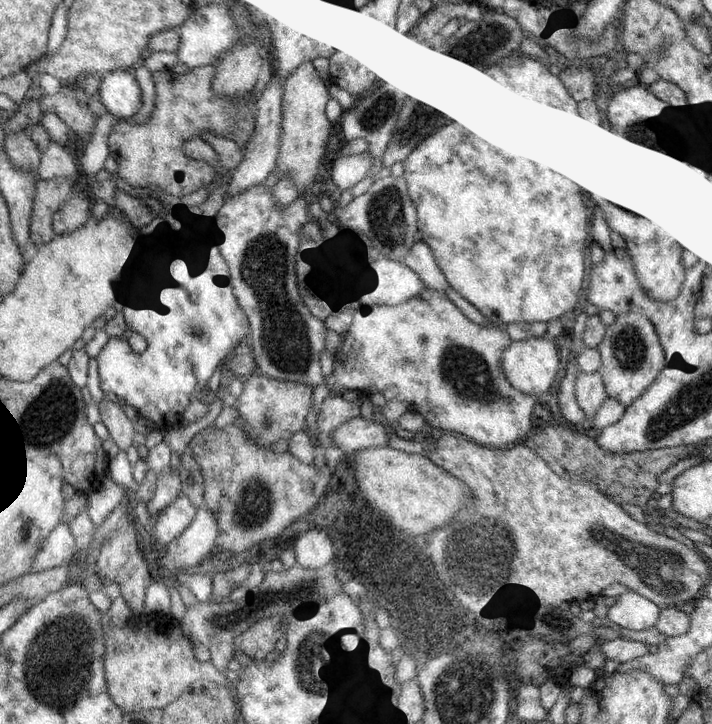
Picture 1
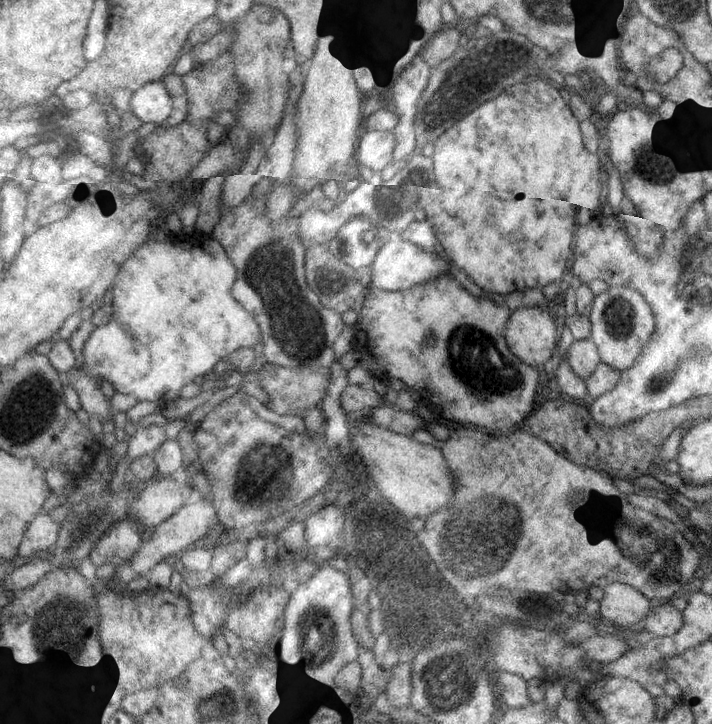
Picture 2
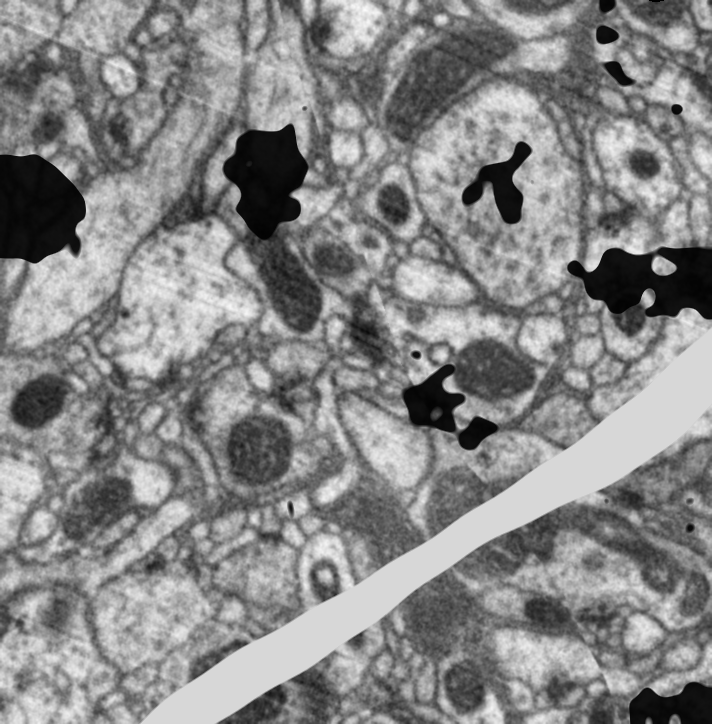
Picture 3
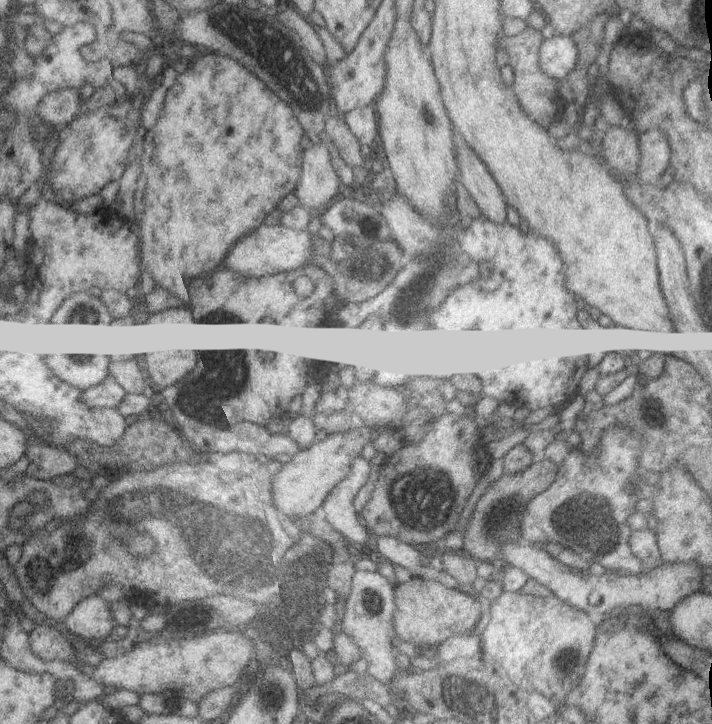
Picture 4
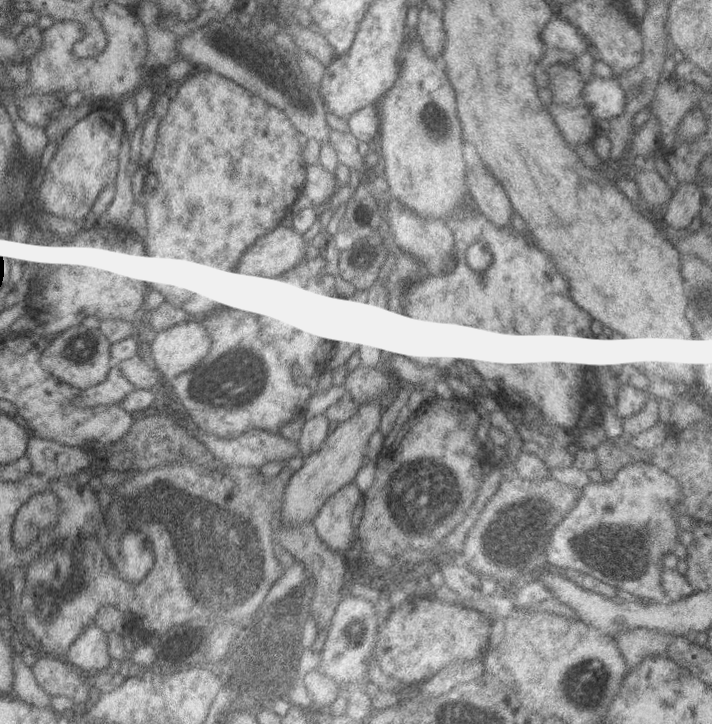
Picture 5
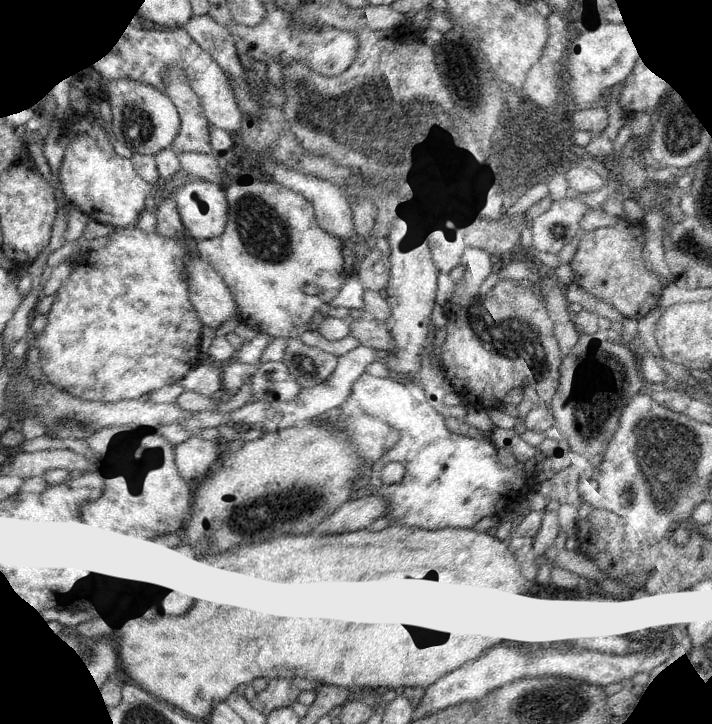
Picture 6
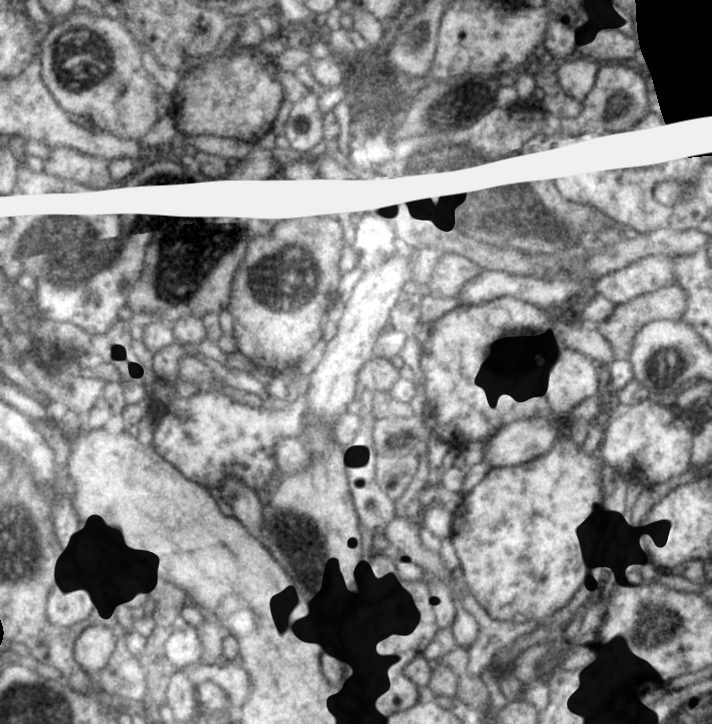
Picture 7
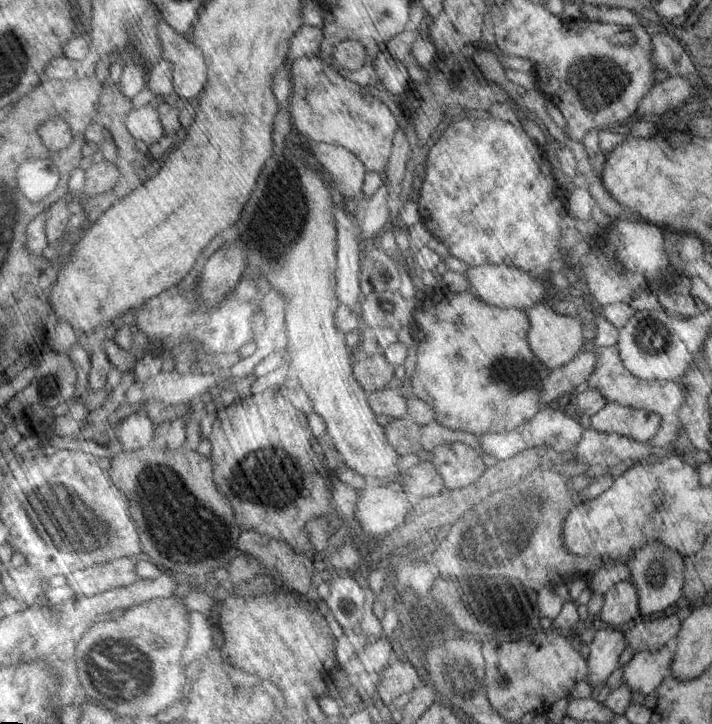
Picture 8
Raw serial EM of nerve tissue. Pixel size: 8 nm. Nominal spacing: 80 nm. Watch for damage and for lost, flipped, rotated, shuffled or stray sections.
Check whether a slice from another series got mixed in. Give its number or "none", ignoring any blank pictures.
none

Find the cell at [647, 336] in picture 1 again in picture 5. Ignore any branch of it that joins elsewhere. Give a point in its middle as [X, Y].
[78, 357]

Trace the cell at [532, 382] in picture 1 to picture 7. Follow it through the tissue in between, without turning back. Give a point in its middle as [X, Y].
[570, 377]

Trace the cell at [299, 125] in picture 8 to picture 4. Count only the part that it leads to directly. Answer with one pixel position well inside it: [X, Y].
[362, 76]

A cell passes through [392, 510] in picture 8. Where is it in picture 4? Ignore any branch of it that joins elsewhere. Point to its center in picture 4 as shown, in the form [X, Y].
[339, 509]

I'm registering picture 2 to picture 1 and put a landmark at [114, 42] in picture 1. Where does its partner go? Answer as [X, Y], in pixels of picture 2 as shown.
[150, 50]

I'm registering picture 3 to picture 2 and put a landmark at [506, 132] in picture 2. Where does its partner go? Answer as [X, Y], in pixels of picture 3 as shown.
[484, 131]

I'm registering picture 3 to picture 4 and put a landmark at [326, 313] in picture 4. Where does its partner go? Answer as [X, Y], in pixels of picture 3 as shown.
[377, 316]

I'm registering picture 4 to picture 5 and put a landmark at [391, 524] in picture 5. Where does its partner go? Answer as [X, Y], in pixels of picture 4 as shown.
[394, 520]

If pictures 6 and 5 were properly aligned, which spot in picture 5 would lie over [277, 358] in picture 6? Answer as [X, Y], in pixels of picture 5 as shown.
[339, 249]

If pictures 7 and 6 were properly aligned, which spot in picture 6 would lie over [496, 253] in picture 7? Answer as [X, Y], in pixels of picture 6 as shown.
[344, 166]

